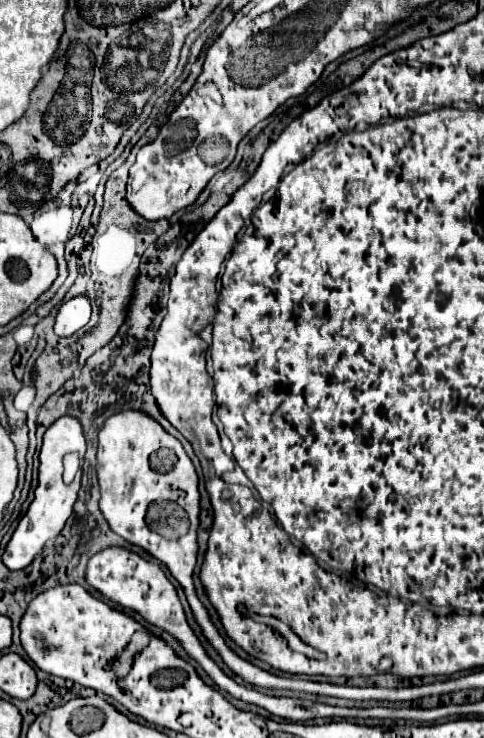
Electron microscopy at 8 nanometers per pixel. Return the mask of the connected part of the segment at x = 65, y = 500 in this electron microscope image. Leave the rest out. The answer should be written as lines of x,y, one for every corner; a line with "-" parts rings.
62,416
58,418
44,434
44,446
42,446
42,452
40,452
40,476
38,476
38,488
36,488
36,496
34,496
34,502
30,504
28,512
24,514
24,518
18,522
10,542
8,542
8,550
4,550
4,564
10,568
10,570
22,570
26,568
44,548
44,544
52,538
56,538
66,520
70,518
72,514
72,506
76,502
76,494
80,490
80,482
72,482
70,486
66,486
62,482
62,458
68,454
68,452
78,452
78,454
84,454
86,452
86,440
84,440
84,434
82,434
82,424
78,422
78,418
70,418
70,416

